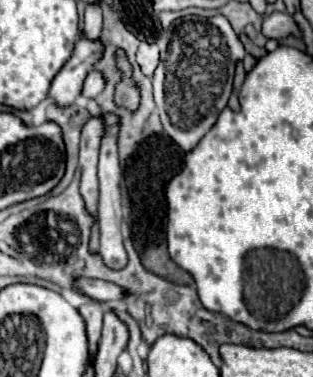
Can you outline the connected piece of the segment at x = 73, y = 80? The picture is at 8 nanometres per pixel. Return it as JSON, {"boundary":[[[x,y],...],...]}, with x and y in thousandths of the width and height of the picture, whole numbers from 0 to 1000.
{"boundary":[[[259,95],[240,117],[233,149],[214,159],[214,170],[188,186],[188,196],[163,218],[157,260],[188,286],[227,281],[259,249],[259,228],[265,228],[278,191],[297,180],[297,170],[316,154],[323,154],[323,111],[316,106],[291,111],[272,95]]]}

